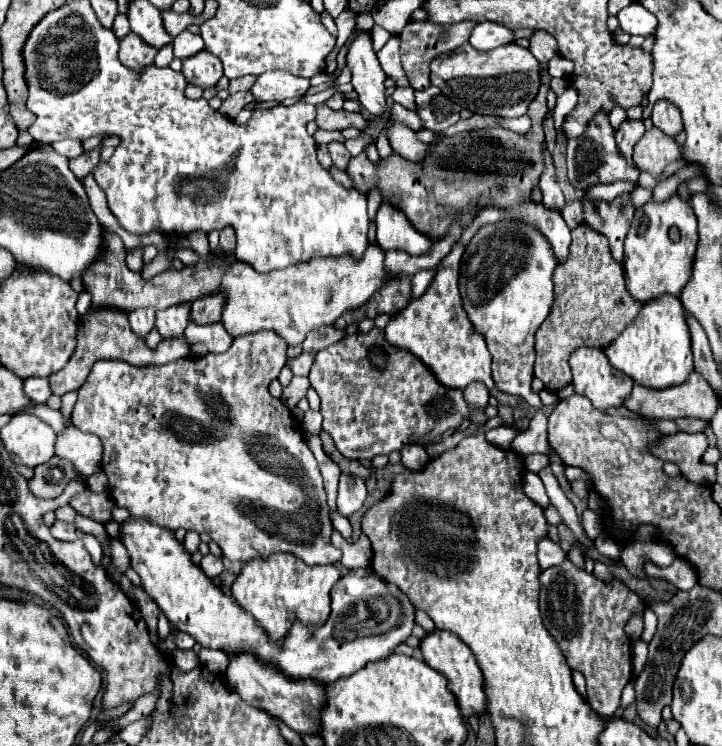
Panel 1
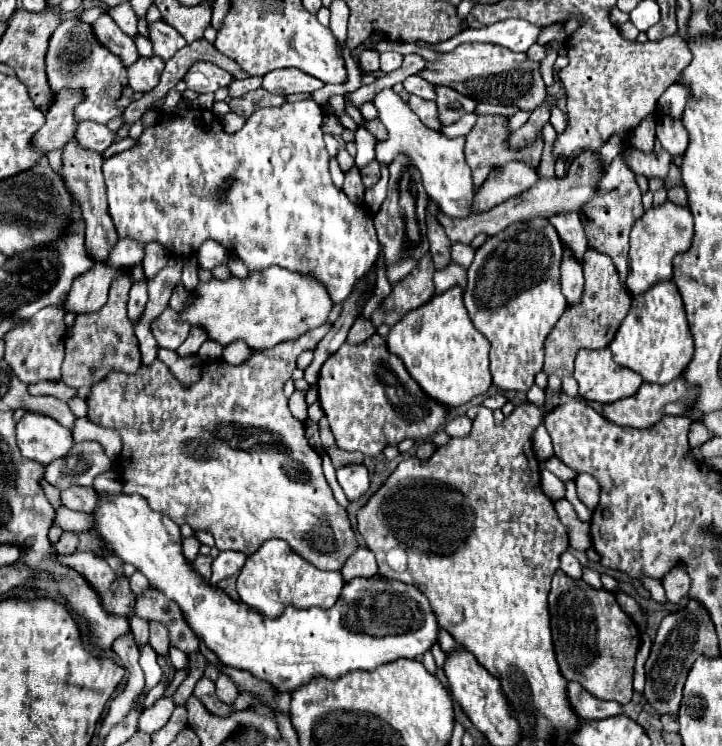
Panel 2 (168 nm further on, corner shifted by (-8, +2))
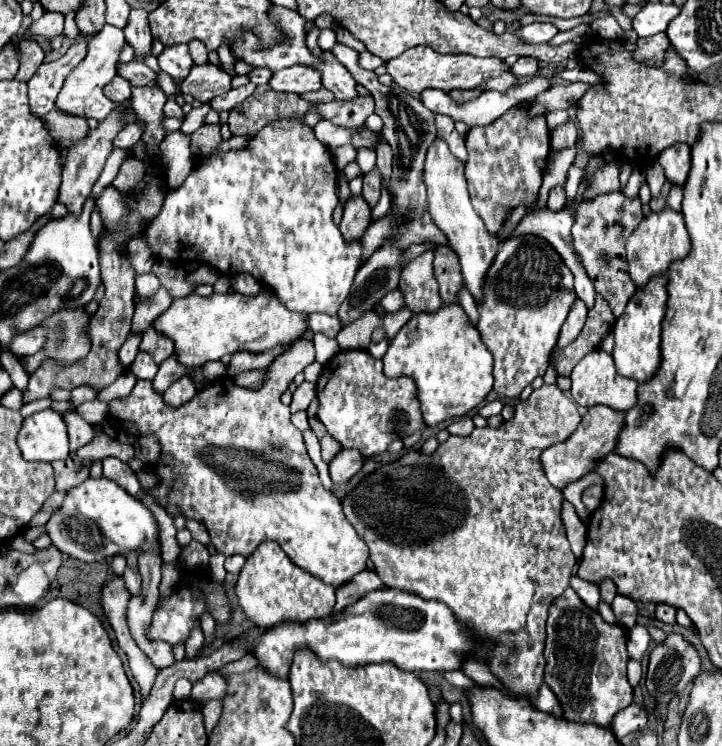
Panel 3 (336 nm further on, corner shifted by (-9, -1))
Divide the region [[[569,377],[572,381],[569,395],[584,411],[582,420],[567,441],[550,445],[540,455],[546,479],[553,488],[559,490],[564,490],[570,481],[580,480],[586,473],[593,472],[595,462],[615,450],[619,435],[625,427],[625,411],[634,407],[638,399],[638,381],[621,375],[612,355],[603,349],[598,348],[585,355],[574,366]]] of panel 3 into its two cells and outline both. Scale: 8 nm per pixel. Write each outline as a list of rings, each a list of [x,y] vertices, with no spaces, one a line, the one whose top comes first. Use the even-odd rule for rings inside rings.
[[[596,349],[585,355],[581,361],[574,366],[572,374],[569,376],[571,382],[570,396],[579,405],[579,409],[587,411],[595,405],[606,405],[618,412],[625,412],[636,405],[638,399],[638,381],[631,377],[621,375],[615,366],[612,355],[603,349]]]
[[[595,405],[582,413],[576,432],[567,441],[550,445],[540,455],[542,470],[553,488],[564,490],[570,481],[580,480],[586,473],[593,472],[595,462],[615,450],[620,433],[625,427],[626,412],[618,412],[606,405]]]

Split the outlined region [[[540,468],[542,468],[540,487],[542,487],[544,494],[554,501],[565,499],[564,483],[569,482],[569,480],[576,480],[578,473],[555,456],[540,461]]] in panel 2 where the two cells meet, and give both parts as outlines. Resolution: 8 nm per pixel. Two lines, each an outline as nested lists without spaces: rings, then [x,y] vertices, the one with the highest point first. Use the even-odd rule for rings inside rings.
[[[555,456],[540,461],[540,468],[544,470],[549,470],[554,474],[554,477],[559,478],[562,482],[569,482],[569,480],[576,480],[578,473],[563,462],[559,461]]]
[[[542,469],[540,487],[542,487],[544,494],[546,494],[550,500],[565,499],[566,488],[564,482],[554,477],[554,474],[549,472],[549,470]]]

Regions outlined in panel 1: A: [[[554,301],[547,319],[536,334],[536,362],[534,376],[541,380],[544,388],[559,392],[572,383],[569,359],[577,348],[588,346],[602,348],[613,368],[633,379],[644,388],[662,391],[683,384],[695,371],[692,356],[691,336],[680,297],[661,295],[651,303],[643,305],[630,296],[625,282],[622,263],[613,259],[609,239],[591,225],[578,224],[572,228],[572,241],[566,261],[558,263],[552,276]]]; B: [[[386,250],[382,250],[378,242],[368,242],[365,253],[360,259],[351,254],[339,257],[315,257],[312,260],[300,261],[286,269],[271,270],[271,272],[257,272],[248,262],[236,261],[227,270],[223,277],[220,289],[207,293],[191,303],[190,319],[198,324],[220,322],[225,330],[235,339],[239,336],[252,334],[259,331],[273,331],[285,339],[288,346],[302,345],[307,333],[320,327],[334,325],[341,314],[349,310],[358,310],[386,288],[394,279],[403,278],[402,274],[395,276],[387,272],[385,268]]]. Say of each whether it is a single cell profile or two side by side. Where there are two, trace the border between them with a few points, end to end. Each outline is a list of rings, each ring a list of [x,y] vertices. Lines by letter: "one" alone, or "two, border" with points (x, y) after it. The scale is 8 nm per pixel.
A: two, border (643, 305), (632, 321), (604, 349)
B: two, border (220, 289), (226, 298), (220, 315), (221, 320)

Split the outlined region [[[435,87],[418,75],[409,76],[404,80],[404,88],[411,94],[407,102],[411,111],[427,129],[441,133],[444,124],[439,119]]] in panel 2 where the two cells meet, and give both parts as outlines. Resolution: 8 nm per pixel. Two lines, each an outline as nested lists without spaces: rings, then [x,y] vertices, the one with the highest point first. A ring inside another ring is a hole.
[[[412,75],[404,80],[404,88],[409,94],[427,101],[436,101],[435,87],[418,75]]]
[[[411,95],[408,101],[407,105],[411,111],[418,116],[419,121],[423,122],[424,126],[427,126],[427,129],[441,133],[444,124],[439,119],[436,101],[423,100],[423,98],[414,95]]]

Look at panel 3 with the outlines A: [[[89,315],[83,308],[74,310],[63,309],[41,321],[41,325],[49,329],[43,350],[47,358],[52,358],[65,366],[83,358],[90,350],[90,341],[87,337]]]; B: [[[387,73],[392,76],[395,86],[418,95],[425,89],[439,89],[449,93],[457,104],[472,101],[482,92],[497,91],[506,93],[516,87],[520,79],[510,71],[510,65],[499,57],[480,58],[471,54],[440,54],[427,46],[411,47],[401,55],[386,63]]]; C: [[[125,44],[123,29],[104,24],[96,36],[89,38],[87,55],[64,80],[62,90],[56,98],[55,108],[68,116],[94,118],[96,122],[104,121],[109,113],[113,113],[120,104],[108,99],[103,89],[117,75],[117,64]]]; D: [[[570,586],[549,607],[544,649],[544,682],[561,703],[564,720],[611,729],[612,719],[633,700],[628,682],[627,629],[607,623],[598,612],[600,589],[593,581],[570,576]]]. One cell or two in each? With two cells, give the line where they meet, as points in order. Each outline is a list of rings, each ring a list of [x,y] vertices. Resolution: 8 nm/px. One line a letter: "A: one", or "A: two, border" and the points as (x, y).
A: one
B: two, border (483, 91), (479, 88), (472, 88), (452, 89), (448, 92)
C: one
D: two, border (569, 587), (585, 604), (597, 610)

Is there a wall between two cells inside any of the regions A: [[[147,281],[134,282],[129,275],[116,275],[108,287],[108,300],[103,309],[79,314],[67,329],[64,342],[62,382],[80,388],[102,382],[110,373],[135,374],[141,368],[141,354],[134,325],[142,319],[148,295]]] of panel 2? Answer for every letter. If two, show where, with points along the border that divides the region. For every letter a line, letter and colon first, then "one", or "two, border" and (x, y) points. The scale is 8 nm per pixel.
A: two, border (133, 281), (129, 288), (126, 303), (126, 316), (133, 325)

